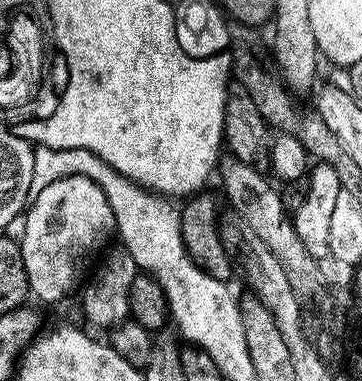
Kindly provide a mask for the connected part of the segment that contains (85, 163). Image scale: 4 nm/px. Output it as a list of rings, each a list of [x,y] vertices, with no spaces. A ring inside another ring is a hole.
[[[36,146],[34,153],[33,181],[31,182],[32,196],[39,195],[41,189],[45,189],[45,185],[53,185],[53,181],[57,181],[62,175],[87,175],[97,185],[101,185],[101,189],[113,209],[118,238],[123,238],[127,243],[163,243],[163,259],[165,262],[184,264],[188,262],[187,251],[183,247],[183,238],[181,237],[181,221],[179,220],[181,211],[178,206],[174,207],[171,204],[174,202],[144,189],[140,184],[131,182],[126,176],[114,171],[107,162],[94,155],[89,149],[61,149],[60,147]]]

